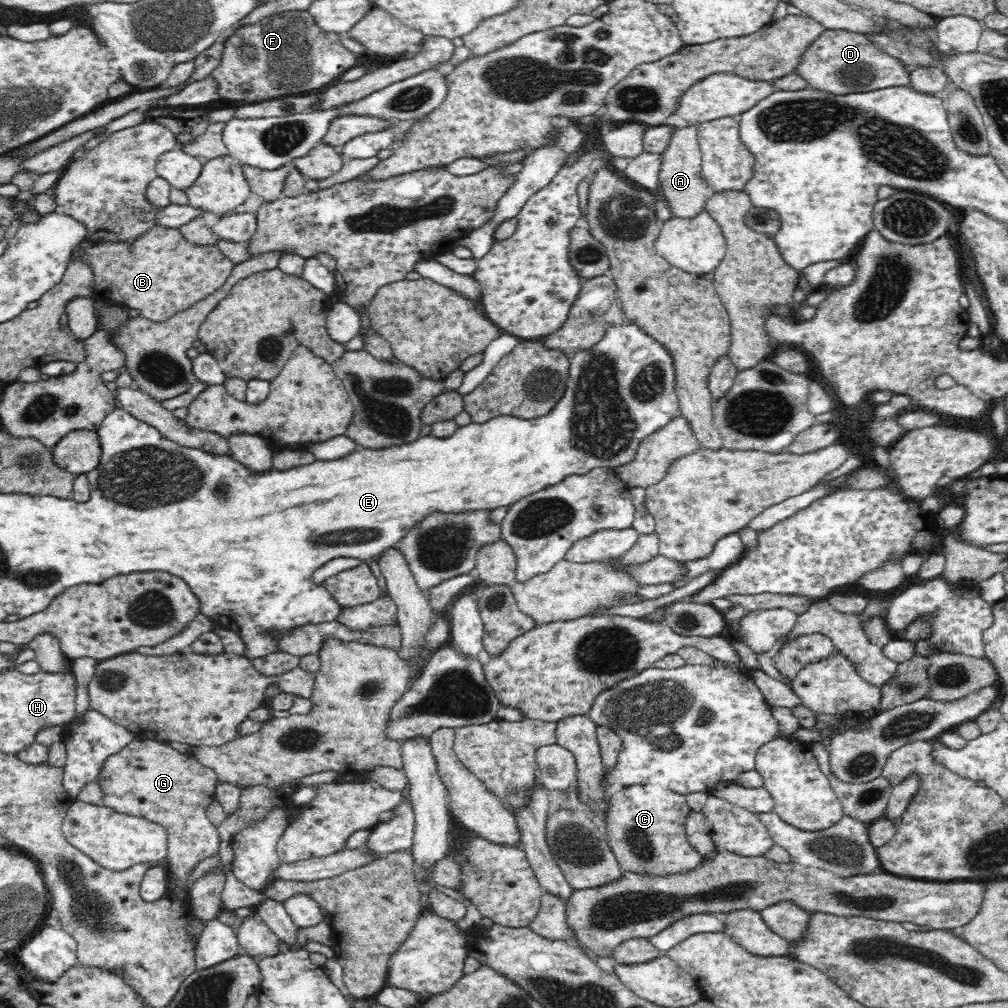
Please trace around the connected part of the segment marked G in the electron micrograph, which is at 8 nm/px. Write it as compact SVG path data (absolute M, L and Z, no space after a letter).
M134 739L120 752L111 754L104 763L99 774L99 783L102 789L102 804L132 816L143 816L152 822L157 822L167 828L168 833L168 858L165 866L168 869L171 890L182 903L190 904L190 880L199 872L200 866L206 858L219 854L222 842L217 828L212 825L206 816L210 802L215 799L215 786L217 774L215 770L200 764L194 756L180 753L164 742L145 739Z

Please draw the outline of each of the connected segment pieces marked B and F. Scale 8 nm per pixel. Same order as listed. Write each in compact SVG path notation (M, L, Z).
M156 225L138 237L132 243L88 241L88 238L84 238L70 255L69 263L72 261L88 263L94 275L92 290L95 301L137 310L138 317L146 318L154 323L163 323L176 313L188 310L188 307L194 306L208 295L220 290L236 266L235 262L218 249L218 244L196 245L186 241L178 229Z
M288 10L272 13L254 24L239 24L222 42L222 58L218 66L206 77L216 83L218 98L242 100L249 105L278 97L316 93L338 82L348 69L357 64L357 54L342 45L338 33L326 32L319 28L307 10Z

